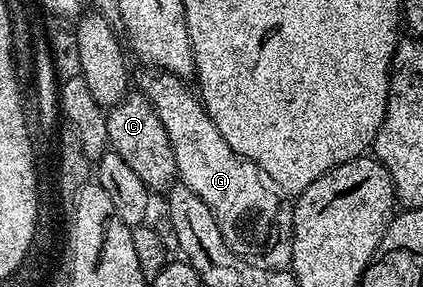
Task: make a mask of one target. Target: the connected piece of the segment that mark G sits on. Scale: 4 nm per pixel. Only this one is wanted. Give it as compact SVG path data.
M148 71L138 85L139 90L147 97L158 111L158 119L162 119L162 127L166 127L166 135L170 139L170 147L174 151L174 163L176 164L176 176L210 211L214 211L214 219L218 223L218 231L222 231L222 239L230 247L230 251L237 253L244 261L250 261L254 265L261 265L264 269L287 270L292 264L292 226L276 225L280 217L281 194L266 180L260 168L239 157L222 139L218 127L210 119L210 115L204 110L204 102L195 92L192 93L185 86L181 78L171 73Z

